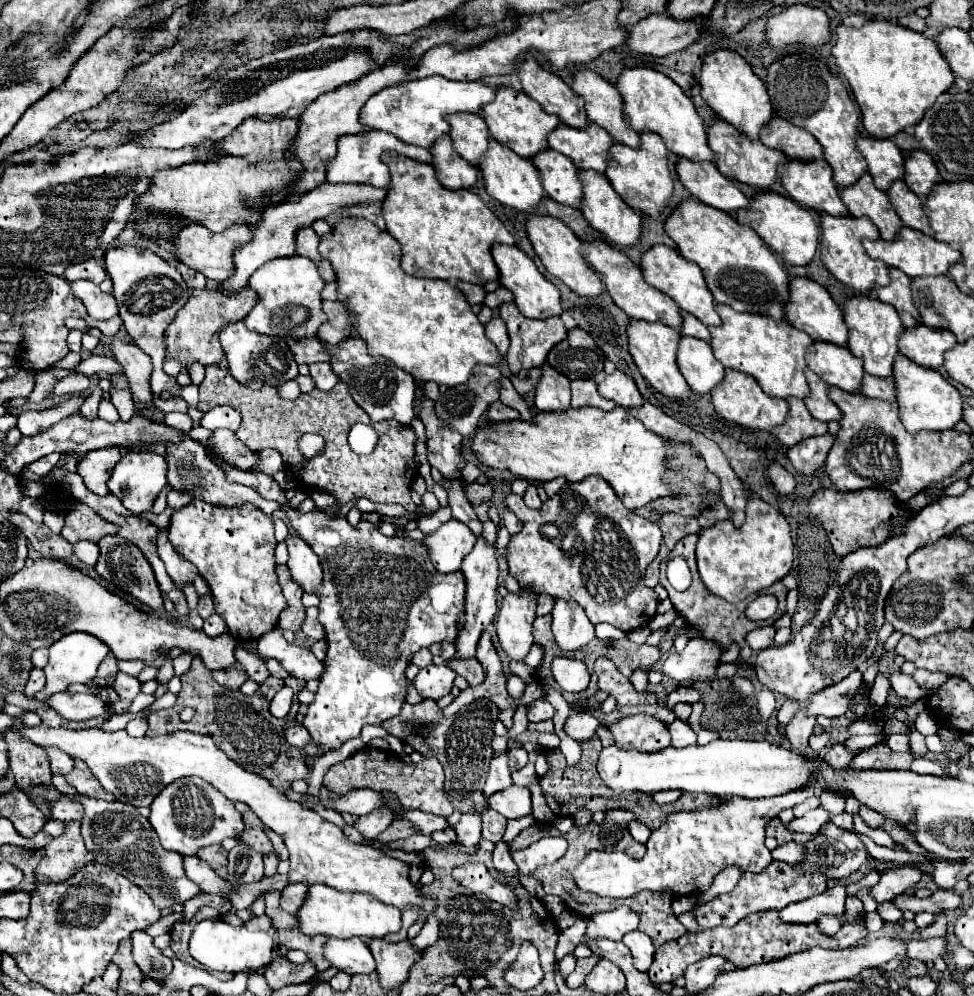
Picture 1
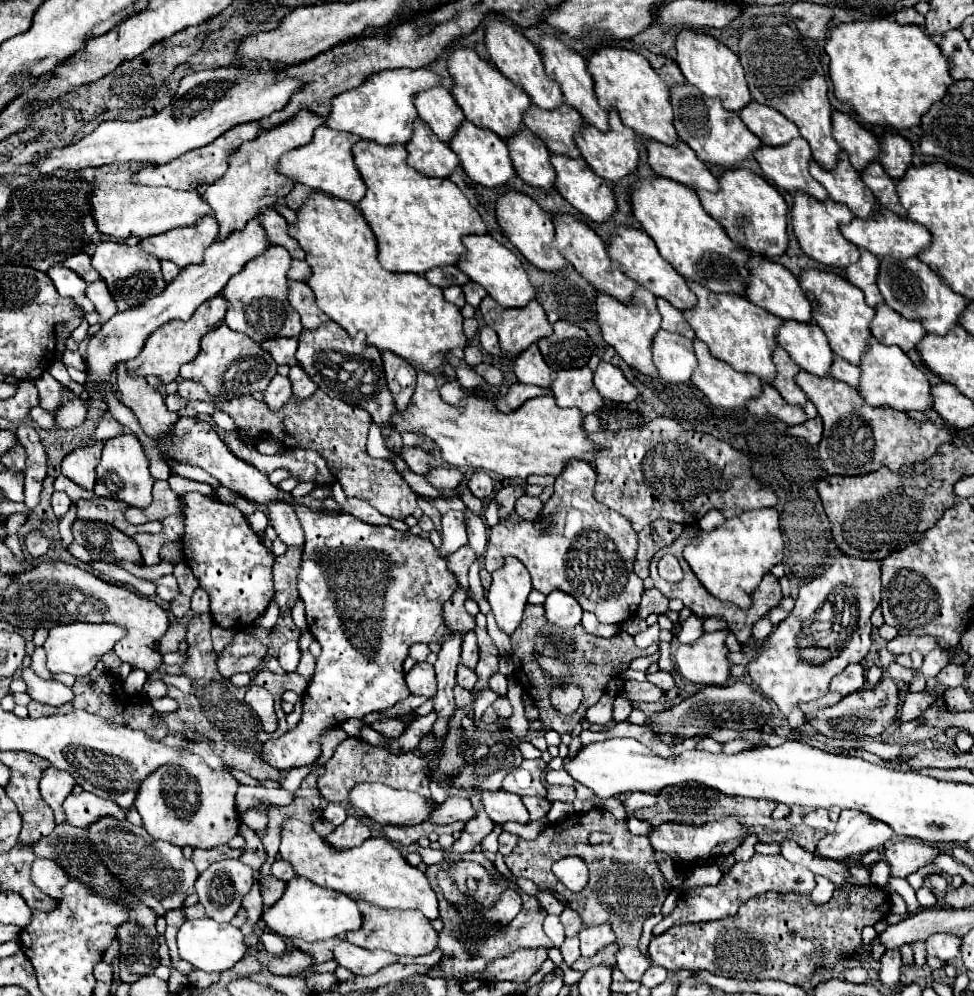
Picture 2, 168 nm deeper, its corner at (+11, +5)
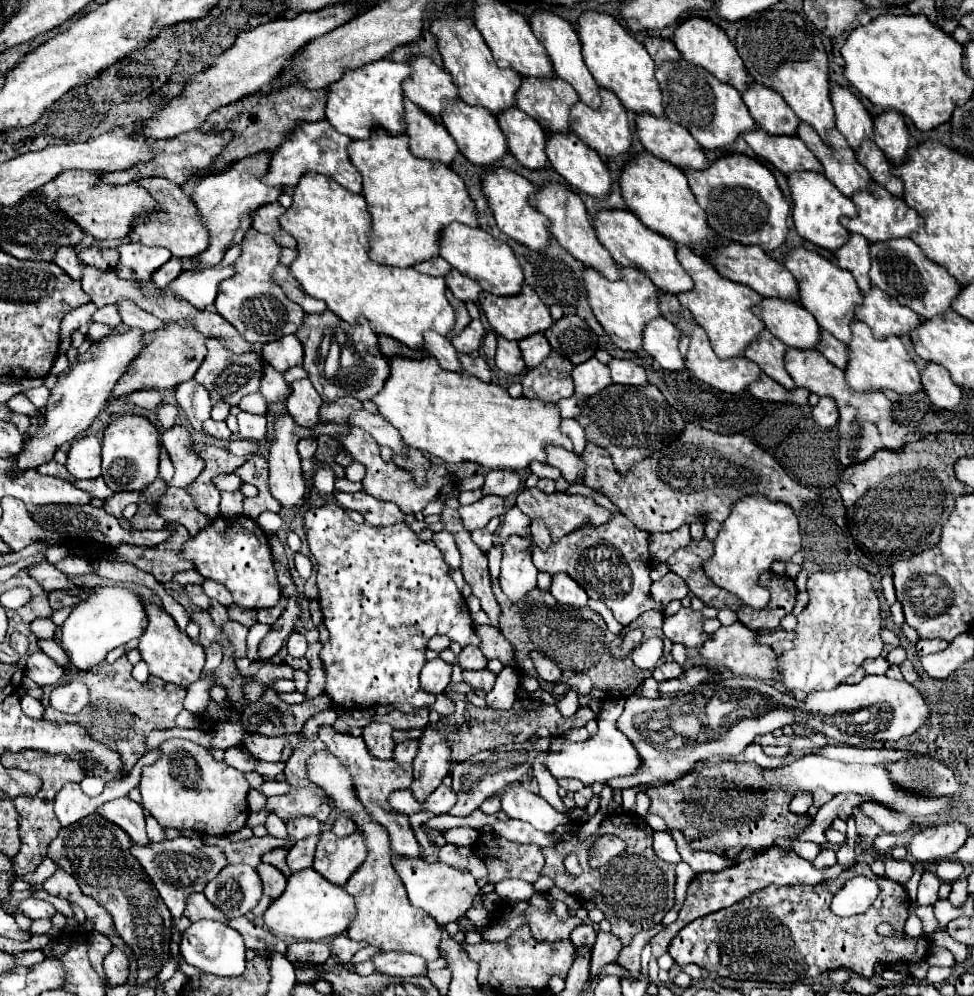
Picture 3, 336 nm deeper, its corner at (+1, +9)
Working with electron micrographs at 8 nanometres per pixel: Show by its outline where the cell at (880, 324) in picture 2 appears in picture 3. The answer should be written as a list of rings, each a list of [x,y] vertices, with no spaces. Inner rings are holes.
[[[877,287],[865,295],[863,307],[859,307],[855,315],[859,321],[871,327],[877,339],[885,339],[889,335],[911,335],[911,331],[921,325],[921,319],[915,315],[915,311],[895,303],[895,299]]]

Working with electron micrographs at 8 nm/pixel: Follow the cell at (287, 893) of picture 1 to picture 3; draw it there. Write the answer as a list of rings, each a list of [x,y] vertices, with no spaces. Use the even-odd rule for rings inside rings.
[[[259,863],[257,871],[259,871],[261,881],[263,881],[263,893],[271,899],[281,897],[285,887],[287,887],[287,877],[279,869],[275,869],[271,865],[265,865],[265,863]]]

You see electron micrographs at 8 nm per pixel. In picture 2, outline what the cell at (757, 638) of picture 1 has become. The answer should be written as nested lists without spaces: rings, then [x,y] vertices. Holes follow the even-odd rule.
[[[763,617],[763,621],[757,621],[757,625],[755,625],[755,629],[753,629],[753,639],[763,641],[765,637],[771,635],[771,631],[773,631],[773,625],[771,625],[769,617]]]

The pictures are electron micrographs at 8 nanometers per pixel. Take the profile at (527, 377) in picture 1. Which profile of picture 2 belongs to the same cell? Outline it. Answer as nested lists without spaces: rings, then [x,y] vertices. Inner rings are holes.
[[[479,363],[479,365],[473,367],[473,371],[477,371],[485,379],[485,383],[491,385],[491,387],[499,387],[503,383],[503,373],[497,367],[493,367],[493,365]]]

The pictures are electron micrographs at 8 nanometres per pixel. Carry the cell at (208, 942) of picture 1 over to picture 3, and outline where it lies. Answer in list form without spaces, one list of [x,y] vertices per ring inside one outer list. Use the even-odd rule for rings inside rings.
[[[201,919],[195,921],[181,939],[181,957],[185,959],[185,963],[205,971],[205,973],[213,973],[219,977],[237,977],[245,971],[245,943],[243,937],[239,935],[239,931],[235,931],[233,927],[221,923],[221,921],[211,921],[211,919]]]

